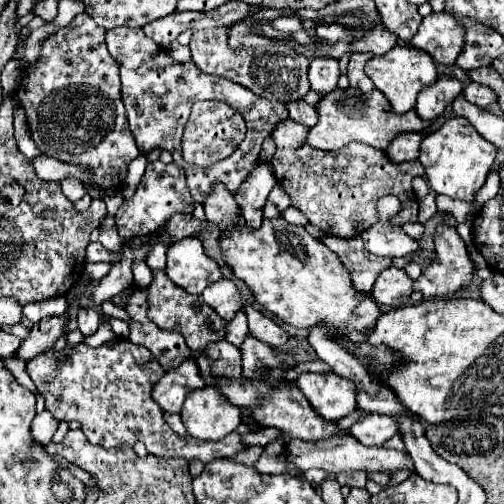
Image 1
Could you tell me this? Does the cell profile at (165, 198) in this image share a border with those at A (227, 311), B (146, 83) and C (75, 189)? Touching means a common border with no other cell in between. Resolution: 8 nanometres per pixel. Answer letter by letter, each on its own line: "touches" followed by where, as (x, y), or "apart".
A: apart
B: touches (188, 188)
C: apart

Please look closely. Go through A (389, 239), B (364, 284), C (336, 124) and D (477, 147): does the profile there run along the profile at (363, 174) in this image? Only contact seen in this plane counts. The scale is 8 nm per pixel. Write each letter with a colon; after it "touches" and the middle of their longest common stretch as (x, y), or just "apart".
A: touches (369, 226)
B: touches (342, 237)
C: touches (343, 147)
D: touches (422, 165)

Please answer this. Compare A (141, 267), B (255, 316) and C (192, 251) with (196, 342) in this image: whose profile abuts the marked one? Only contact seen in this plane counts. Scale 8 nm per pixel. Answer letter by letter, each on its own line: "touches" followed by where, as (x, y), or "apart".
A: touches (151, 279)
B: apart
C: touches (179, 285)

